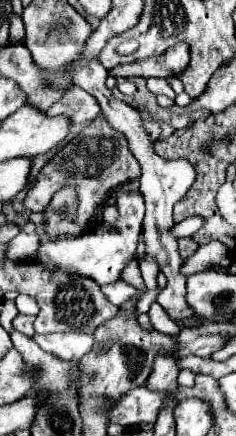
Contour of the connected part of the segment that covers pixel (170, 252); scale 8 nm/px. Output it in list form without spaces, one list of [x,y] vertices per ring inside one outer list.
[[[93,58],[89,60],[81,70],[77,70],[77,74],[73,74],[73,84],[83,88],[85,92],[89,92],[91,96],[97,98],[105,118],[109,120],[109,124],[123,132],[129,140],[129,146],[131,146],[131,152],[133,156],[139,160],[141,164],[141,194],[145,198],[145,222],[143,222],[143,240],[145,240],[145,252],[157,260],[161,272],[167,276],[167,286],[163,288],[163,292],[157,296],[157,302],[165,308],[165,312],[169,314],[169,318],[185,328],[185,322],[195,322],[195,324],[205,324],[205,320],[201,316],[195,314],[195,310],[187,304],[185,300],[185,276],[181,274],[181,266],[183,266],[183,259],[181,258],[178,252],[178,241],[175,239],[175,236],[171,234],[173,232],[173,216],[171,216],[171,210],[173,210],[173,204],[183,198],[183,194],[191,188],[191,184],[195,182],[195,170],[189,162],[181,162],[181,160],[163,160],[159,158],[155,152],[153,152],[153,142],[147,138],[147,134],[143,132],[143,126],[139,122],[139,112],[117,100],[113,96],[113,92],[105,86],[105,80],[107,80],[107,70],[101,66],[99,58]]]

